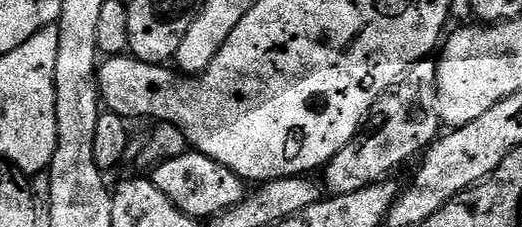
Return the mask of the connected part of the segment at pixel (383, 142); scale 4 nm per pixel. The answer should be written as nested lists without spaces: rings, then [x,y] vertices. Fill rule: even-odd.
[[[431,60],[413,64],[379,97],[355,139],[322,167],[321,182],[328,195],[361,192],[361,188],[384,181],[402,162],[409,161],[414,154],[422,155],[440,137],[435,68],[436,63]]]

